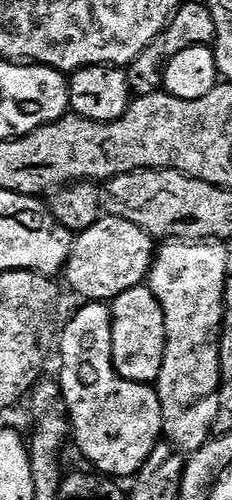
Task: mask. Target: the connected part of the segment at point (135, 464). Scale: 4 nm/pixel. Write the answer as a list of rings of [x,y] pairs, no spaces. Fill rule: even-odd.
[[[88,301],[83,304],[83,307],[68,320],[63,326],[63,335],[59,338],[59,374],[57,373],[57,381],[61,392],[63,393],[63,399],[67,405],[67,416],[69,419],[69,430],[73,435],[73,444],[75,440],[75,446],[83,453],[83,458],[87,462],[92,462],[94,469],[100,474],[106,474],[116,480],[124,480],[123,478],[130,479],[135,476],[138,471],[149,459],[150,453],[153,452],[156,445],[161,442],[164,437],[163,432],[163,413],[161,412],[161,400],[159,399],[158,389],[154,385],[145,382],[130,382],[125,380],[115,371],[115,365],[111,359],[111,307],[110,305],[102,302]]]

